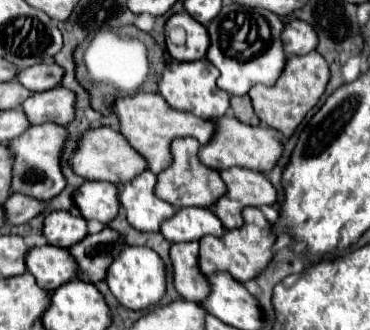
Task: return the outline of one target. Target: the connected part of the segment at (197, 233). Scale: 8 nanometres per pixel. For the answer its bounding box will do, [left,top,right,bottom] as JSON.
[161,207,225,243]

